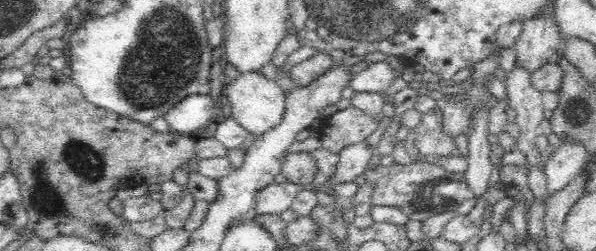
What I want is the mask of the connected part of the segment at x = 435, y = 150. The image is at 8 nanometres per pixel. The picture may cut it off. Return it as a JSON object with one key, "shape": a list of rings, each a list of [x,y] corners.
{"shape":[[[438,108],[422,115],[420,123],[409,130],[403,146],[412,158],[459,155],[455,141],[442,131],[442,111]]]}

